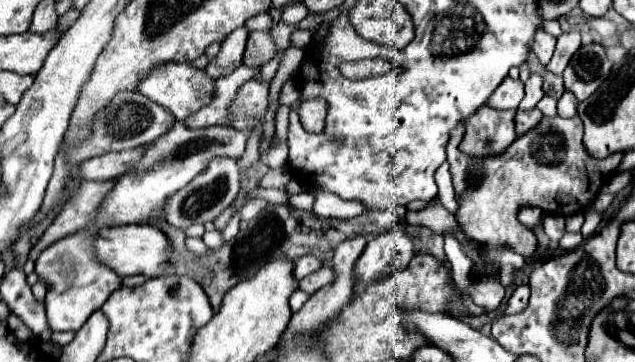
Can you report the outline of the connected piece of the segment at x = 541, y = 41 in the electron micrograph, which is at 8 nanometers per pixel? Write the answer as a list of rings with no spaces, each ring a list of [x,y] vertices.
[[[539,31],[535,35],[531,47],[533,47],[533,53],[537,55],[539,63],[547,65],[549,59],[551,59],[551,55],[553,55],[553,49],[555,49],[555,37],[549,35],[549,33],[545,33],[545,31]]]

